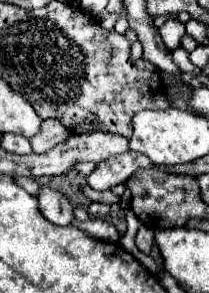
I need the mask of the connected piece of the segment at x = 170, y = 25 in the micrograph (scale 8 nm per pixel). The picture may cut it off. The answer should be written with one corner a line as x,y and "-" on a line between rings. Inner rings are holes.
168,19
159,29
162,43
168,47
168,49
178,49
180,47
180,39
182,39
186,29
184,29
184,23
176,21
176,19

